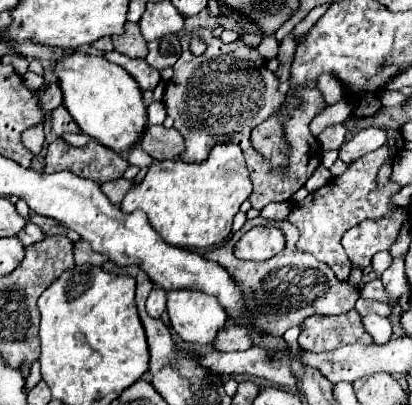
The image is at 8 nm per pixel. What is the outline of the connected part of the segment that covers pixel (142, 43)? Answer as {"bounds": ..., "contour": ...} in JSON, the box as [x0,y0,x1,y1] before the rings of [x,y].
{"bounds":[112,22,148,58],"contour":[[[128,22],[124,34],[114,36],[112,42],[114,42],[114,50],[118,50],[130,58],[144,58],[148,52],[146,40],[142,38],[138,24],[132,24],[132,22]]]}

